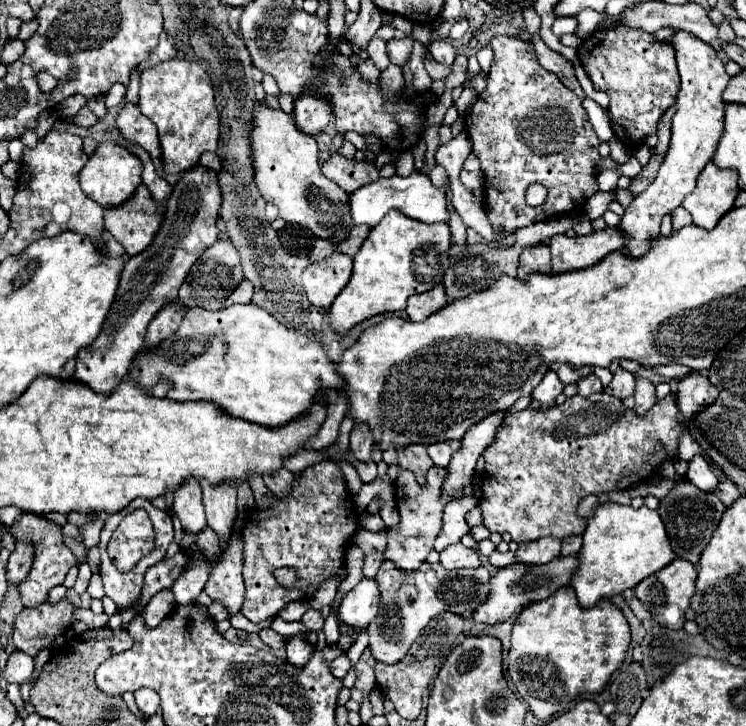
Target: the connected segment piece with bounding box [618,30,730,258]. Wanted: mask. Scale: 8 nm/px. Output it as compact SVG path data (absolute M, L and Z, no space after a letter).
M678 30L674 34L672 44L676 48L678 72L680 72L680 92L676 96L678 112L672 118L670 148L658 170L656 180L632 200L632 204L626 208L622 216L622 222L618 224L620 232L626 236L622 250L630 258L642 258L652 248L652 240L660 236L662 218L674 212L682 204L684 196L690 194L690 190L696 186L696 178L704 170L704 166L712 160L724 128L722 92L730 76L726 74L722 60L718 58L718 54L712 50L710 44L704 44L700 38L684 30Z

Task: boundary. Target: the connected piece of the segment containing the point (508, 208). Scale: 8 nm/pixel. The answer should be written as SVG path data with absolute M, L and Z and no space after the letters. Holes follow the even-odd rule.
M496 36L492 40L494 60L488 74L488 86L474 102L472 110L466 116L466 130L472 140L472 152L480 160L484 172L484 210L494 228L494 240L500 242L506 236L514 234L518 228L530 226L534 222L542 222L554 214L580 214L592 194L598 192L598 174L600 160L598 154L600 140L588 122L586 110L582 108L582 100L568 90L556 74L544 70L538 64L534 46L530 42L522 42L518 38ZM530 184L542 184L548 190L548 198L542 206L528 206L524 200L526 188Z

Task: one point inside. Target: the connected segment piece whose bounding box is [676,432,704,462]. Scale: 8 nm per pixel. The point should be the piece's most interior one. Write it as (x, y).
(687, 447)

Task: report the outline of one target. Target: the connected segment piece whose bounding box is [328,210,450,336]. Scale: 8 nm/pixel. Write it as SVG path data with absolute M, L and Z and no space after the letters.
M390 210L382 222L372 228L370 236L356 254L352 278L328 310L330 328L344 336L356 324L372 316L404 310L406 298L428 292L436 284L442 284L444 270L448 268L448 248L450 226L444 226L444 222L428 226L412 218L404 218L404 214L398 210Z

